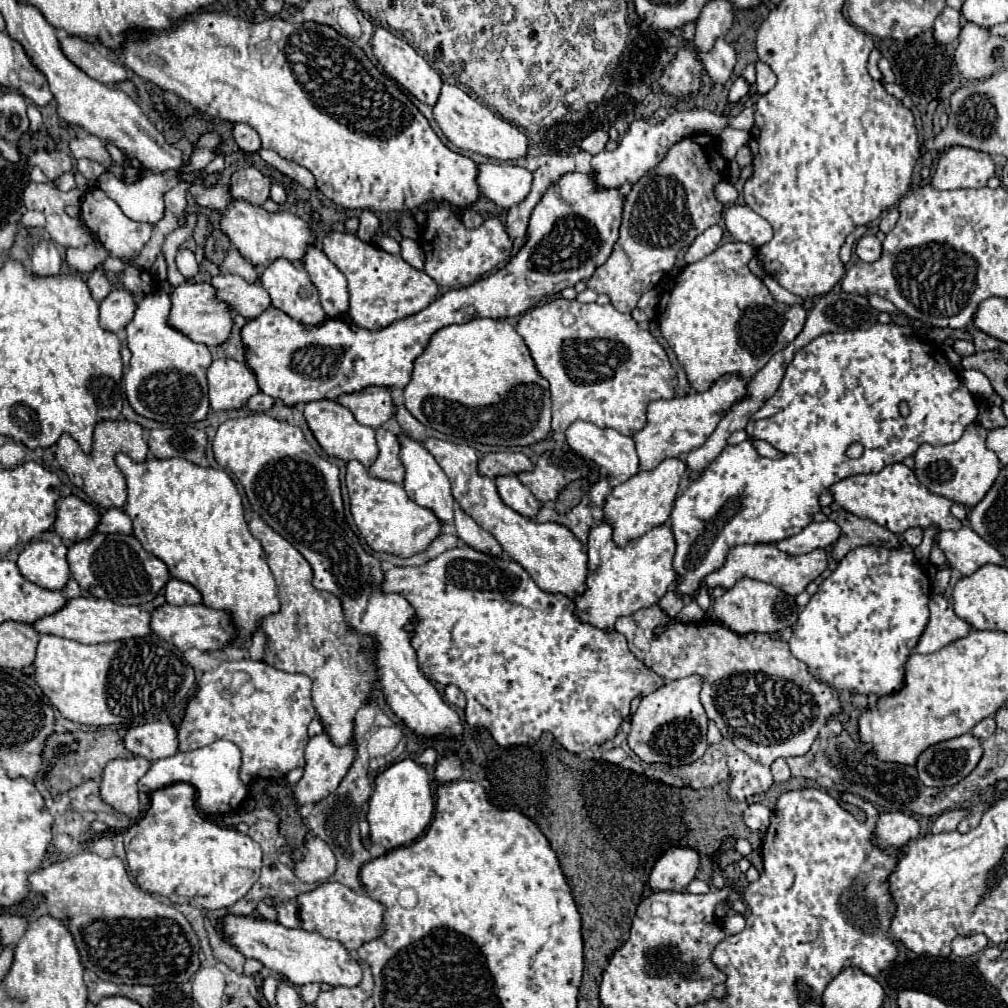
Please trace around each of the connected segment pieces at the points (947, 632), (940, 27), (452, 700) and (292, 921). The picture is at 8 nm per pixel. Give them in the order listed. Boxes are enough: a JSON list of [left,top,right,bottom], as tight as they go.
[[916,595,972,653],[934,7,960,43],[444,685,466,709],[274,901,300,927]]

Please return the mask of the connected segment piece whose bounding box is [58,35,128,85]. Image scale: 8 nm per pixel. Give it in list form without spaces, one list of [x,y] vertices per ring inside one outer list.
[[[62,35],[58,41],[62,47],[62,53],[92,79],[96,79],[104,85],[114,85],[128,77],[128,71],[122,65],[100,55],[100,49],[96,45],[92,45],[90,41],[72,37],[72,35]]]

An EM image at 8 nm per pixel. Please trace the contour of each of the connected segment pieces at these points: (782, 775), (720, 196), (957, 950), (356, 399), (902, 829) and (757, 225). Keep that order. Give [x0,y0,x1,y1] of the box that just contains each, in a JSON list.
[[772,759,790,781],[714,181,738,205],[952,933,988,957],[336,387,392,429],[876,813,920,847],[724,205,772,247]]

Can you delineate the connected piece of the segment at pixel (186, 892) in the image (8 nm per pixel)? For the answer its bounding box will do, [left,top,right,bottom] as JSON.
[124,783,262,909]

